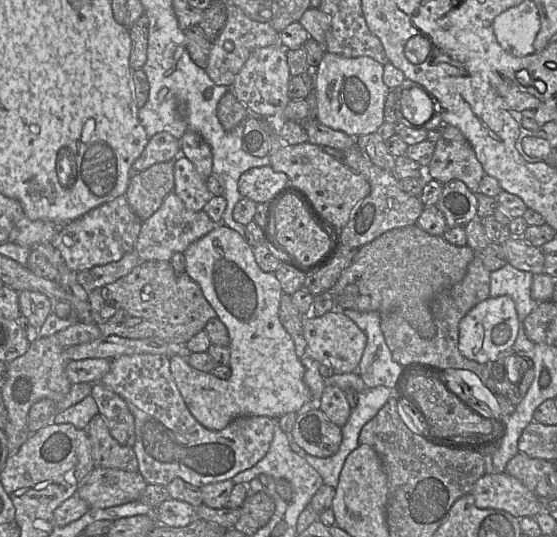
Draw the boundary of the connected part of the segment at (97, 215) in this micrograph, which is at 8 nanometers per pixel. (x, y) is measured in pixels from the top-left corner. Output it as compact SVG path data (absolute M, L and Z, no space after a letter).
M125 195L97 206L65 223L52 240L69 270L79 272L120 260L134 249L142 220L132 211Z

